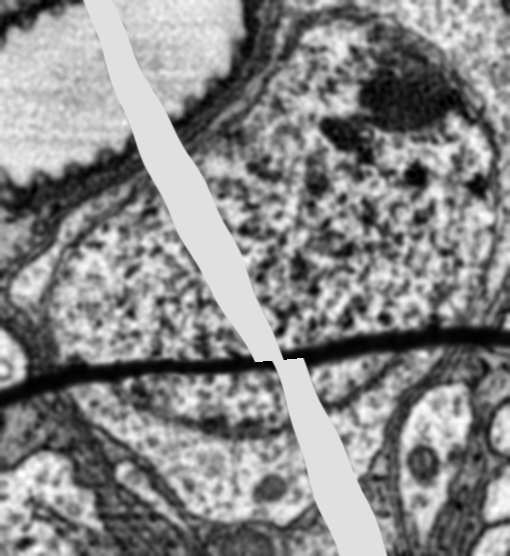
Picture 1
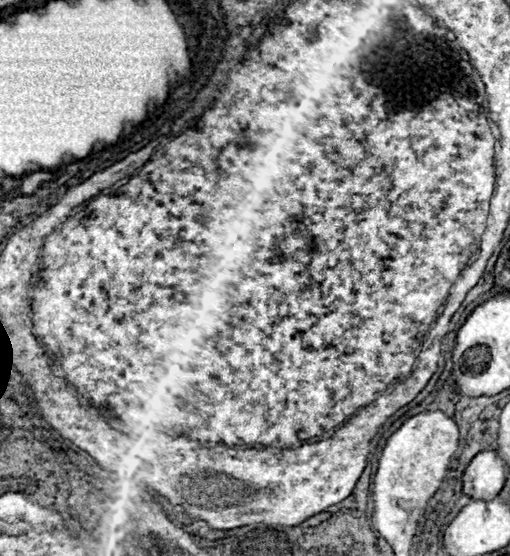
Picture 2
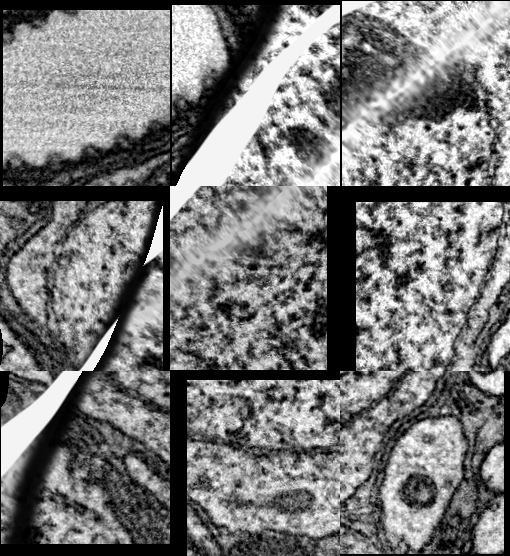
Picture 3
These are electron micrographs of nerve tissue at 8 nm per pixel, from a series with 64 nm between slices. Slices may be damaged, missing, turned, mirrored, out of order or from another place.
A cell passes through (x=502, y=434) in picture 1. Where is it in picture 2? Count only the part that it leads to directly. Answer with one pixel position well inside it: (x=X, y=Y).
(x=485, y=477)

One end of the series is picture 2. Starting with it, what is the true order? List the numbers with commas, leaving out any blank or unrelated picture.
2, 3, 1

